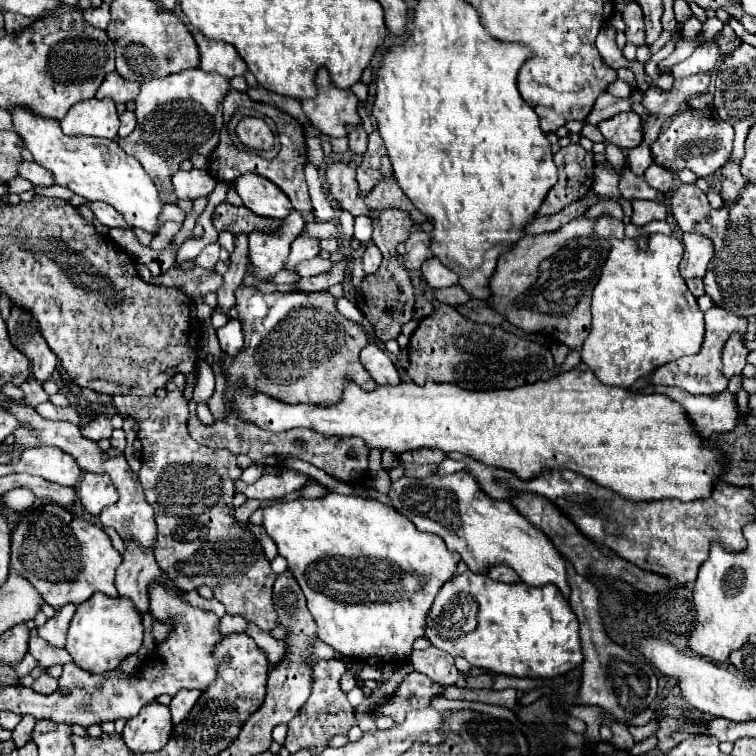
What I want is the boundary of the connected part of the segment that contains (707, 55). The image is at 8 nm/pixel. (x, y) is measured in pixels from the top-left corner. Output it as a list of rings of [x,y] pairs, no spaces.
[[[710,41],[702,43],[700,47],[696,47],[694,55],[690,55],[684,63],[678,63],[678,65],[672,67],[672,75],[676,71],[674,77],[680,79],[680,77],[688,77],[688,75],[694,75],[694,73],[700,73],[700,71],[714,73],[716,65],[718,65],[718,59],[720,59],[718,53],[720,53],[720,49],[714,41],[712,43]]]

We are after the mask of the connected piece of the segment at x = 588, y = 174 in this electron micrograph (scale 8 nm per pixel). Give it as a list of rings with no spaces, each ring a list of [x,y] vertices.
[[[570,143],[568,147],[560,149],[556,155],[554,155],[554,163],[558,167],[558,183],[550,189],[550,193],[546,195],[546,201],[542,203],[538,215],[554,215],[558,211],[562,211],[564,207],[568,207],[572,201],[578,201],[582,197],[588,195],[588,191],[592,189],[592,183],[594,183],[594,159],[592,159],[592,153],[582,149],[580,143]]]

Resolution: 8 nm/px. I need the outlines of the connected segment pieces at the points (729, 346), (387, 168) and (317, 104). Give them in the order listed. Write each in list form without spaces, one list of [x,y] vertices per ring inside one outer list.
[[[732,333],[728,337],[728,343],[726,343],[724,355],[722,355],[724,377],[730,379],[732,375],[742,373],[742,369],[746,365],[746,355],[748,355],[748,349],[744,347],[744,335],[742,333]]]
[[[374,129],[374,133],[368,139],[368,149],[364,153],[364,159],[356,169],[356,179],[358,179],[362,197],[370,193],[382,179],[388,179],[390,175],[392,175],[392,165],[384,149],[384,141],[380,133]]]
[[[318,69],[316,75],[318,95],[302,101],[302,109],[310,123],[328,137],[344,137],[346,125],[360,125],[358,115],[360,101],[350,89],[338,89],[332,85],[328,69]]]

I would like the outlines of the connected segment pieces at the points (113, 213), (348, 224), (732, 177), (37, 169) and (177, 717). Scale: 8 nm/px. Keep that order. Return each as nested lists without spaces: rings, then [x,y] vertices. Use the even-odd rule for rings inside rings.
[[[96,201],[96,203],[90,203],[90,209],[92,209],[92,213],[100,219],[100,223],[106,225],[106,227],[120,227],[120,229],[128,229],[128,227],[130,227],[130,225],[124,221],[124,217],[122,217],[116,209],[112,209],[108,203]]]
[[[342,211],[340,213],[340,231],[342,231],[342,239],[346,241],[352,239],[352,223],[354,223],[354,217],[348,211]]]
[[[726,163],[720,169],[720,197],[724,203],[732,203],[736,201],[736,197],[744,191],[746,187],[746,179],[740,173],[740,165],[738,163]]]
[[[22,161],[20,163],[20,169],[18,169],[18,175],[32,181],[34,185],[42,185],[42,187],[50,187],[54,185],[54,175],[46,169],[42,169],[40,165],[36,163],[28,163],[28,161]]]
[[[180,689],[170,703],[170,713],[172,713],[172,723],[178,725],[178,721],[182,721],[186,717],[186,713],[190,713],[190,709],[196,705],[200,693],[196,689],[188,691],[188,689]]]

